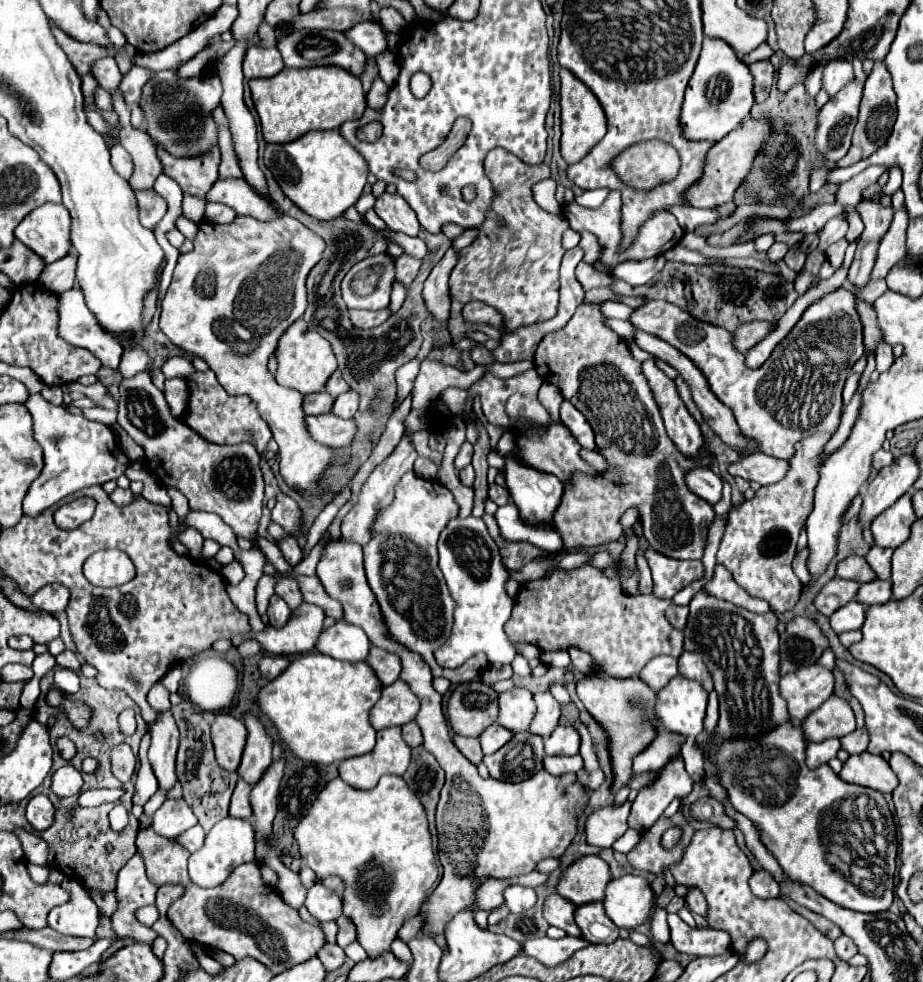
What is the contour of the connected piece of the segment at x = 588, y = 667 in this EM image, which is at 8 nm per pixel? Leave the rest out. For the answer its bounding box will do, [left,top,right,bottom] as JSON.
[569,649,597,675]

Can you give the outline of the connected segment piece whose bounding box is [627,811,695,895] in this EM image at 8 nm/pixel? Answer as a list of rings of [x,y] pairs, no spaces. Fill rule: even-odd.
[[[677,811],[673,817],[665,819],[661,817],[641,839],[641,843],[637,847],[633,847],[629,853],[627,853],[627,859],[629,863],[635,869],[641,869],[641,871],[649,871],[655,875],[655,881],[651,883],[655,895],[661,895],[663,887],[665,887],[665,877],[663,877],[663,871],[677,863],[681,859],[681,853],[685,849],[685,845],[691,841],[695,829],[687,823],[687,819],[683,817],[681,811]],[[671,827],[679,827],[681,829],[681,839],[671,847],[671,849],[665,849],[661,845],[661,835],[671,829]]]

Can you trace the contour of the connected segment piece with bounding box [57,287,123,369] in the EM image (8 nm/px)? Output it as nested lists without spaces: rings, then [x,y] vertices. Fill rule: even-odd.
[[[73,287],[65,293],[57,295],[59,299],[59,335],[69,345],[83,347],[91,351],[105,367],[117,369],[121,363],[121,351],[123,347],[105,335],[105,331],[99,327],[97,319],[93,319],[93,313],[89,307],[85,307],[85,297],[81,295],[79,287]]]

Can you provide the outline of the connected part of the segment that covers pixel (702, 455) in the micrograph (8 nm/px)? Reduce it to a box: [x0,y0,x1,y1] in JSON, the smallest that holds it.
[533,303,715,559]

